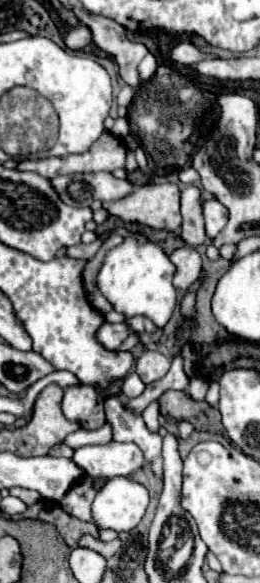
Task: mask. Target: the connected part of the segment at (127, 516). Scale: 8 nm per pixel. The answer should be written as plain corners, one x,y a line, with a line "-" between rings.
112,477
92,501
92,521
98,529
132,531
144,517
148,491
130,477

